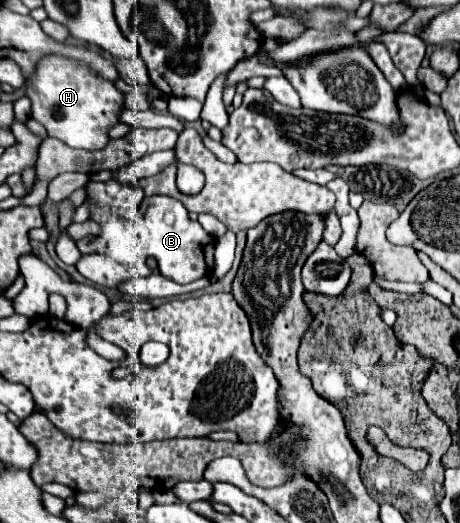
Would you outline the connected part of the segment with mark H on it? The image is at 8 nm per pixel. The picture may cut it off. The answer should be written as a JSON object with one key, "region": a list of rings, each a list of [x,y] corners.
{"region":[[[46,56],[26,80],[26,86],[26,94],[32,100],[32,118],[46,128],[48,136],[82,150],[100,150],[108,144],[108,128],[118,122],[118,112],[124,108],[124,94],[110,80],[94,76],[86,64],[62,56]]]}

